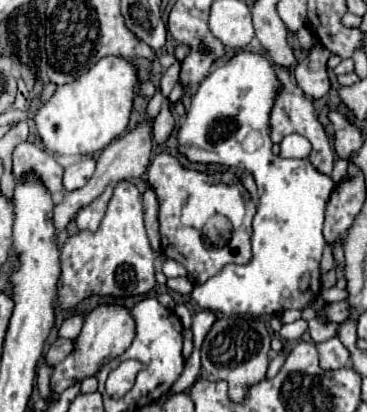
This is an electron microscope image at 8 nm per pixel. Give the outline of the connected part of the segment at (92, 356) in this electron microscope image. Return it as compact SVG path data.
M100 304L100 306L96 306L84 320L82 332L76 338L74 352L54 368L52 390L62 394L72 382L84 380L86 376L96 374L96 370L104 362L112 360L114 356L120 356L132 344L134 336L136 336L136 322L132 318L132 312L126 306L118 306L118 304Z

